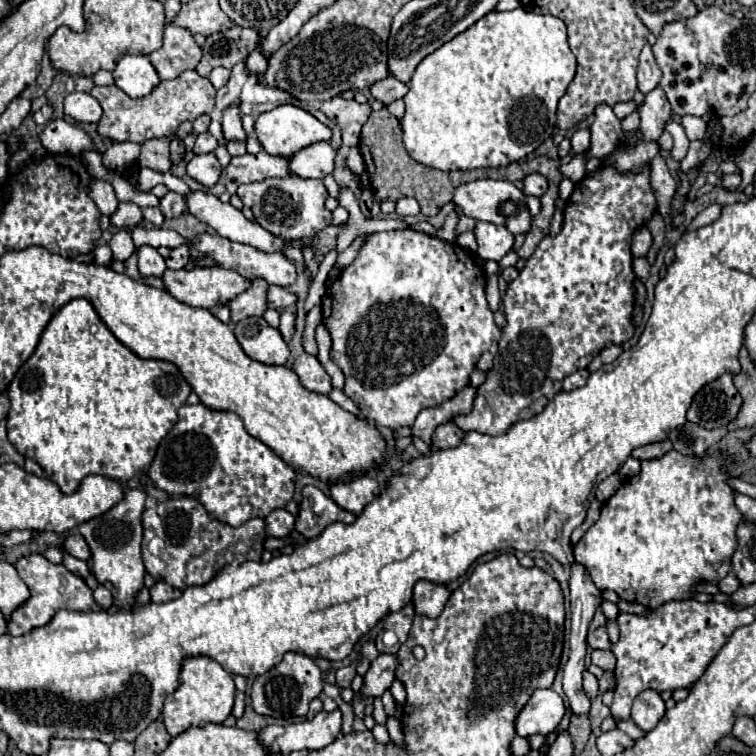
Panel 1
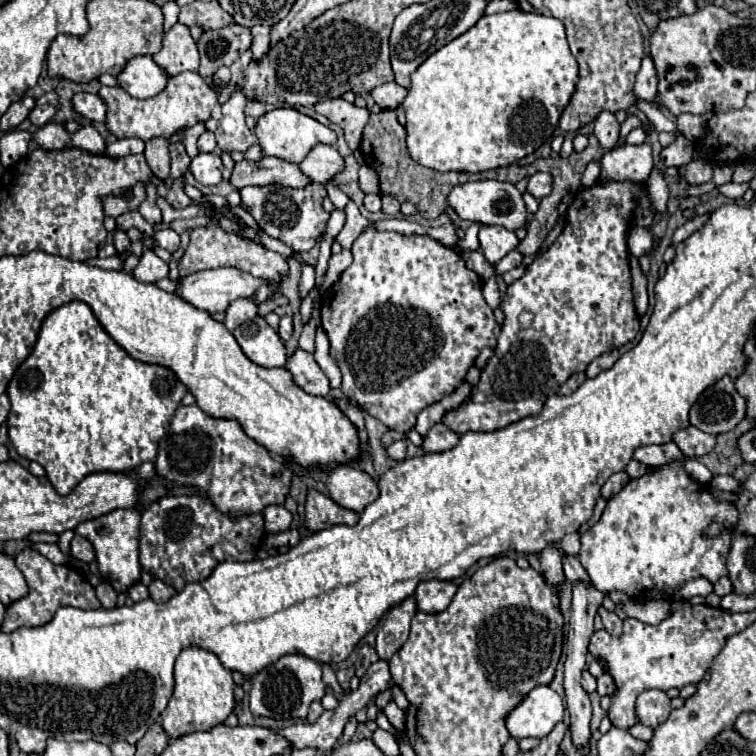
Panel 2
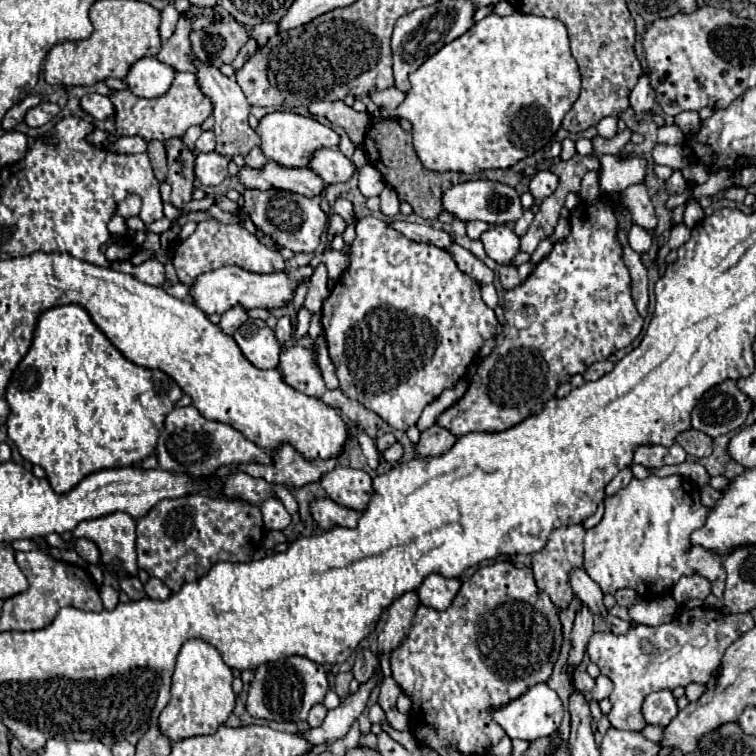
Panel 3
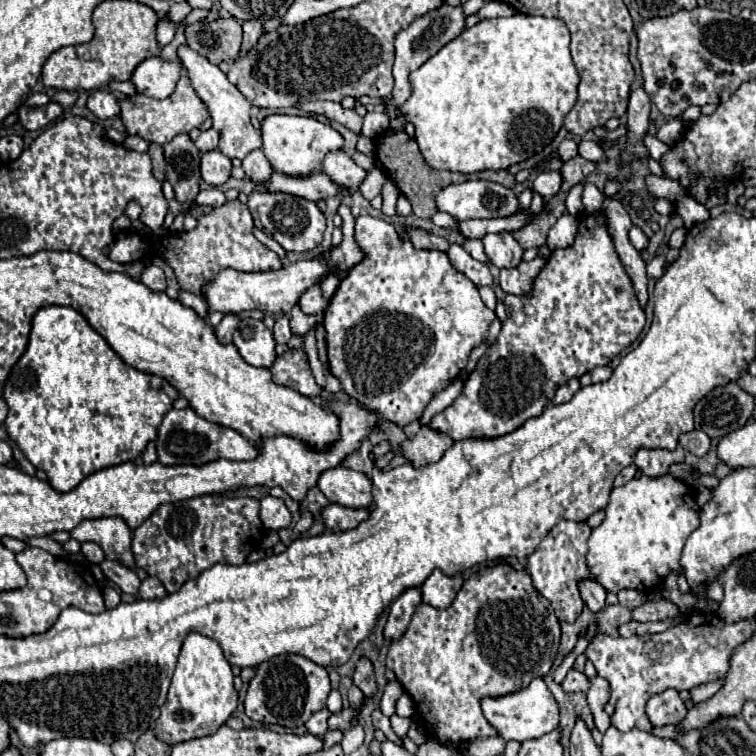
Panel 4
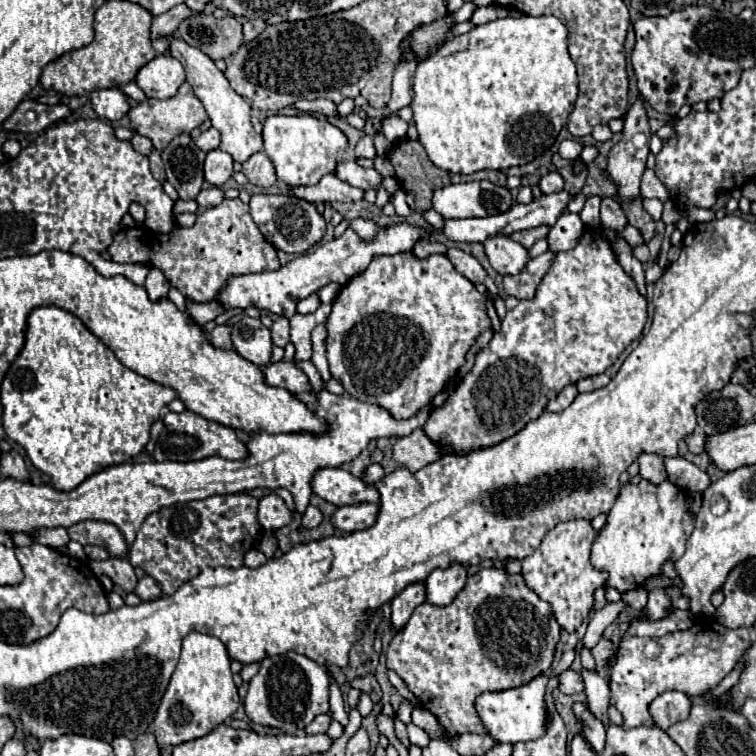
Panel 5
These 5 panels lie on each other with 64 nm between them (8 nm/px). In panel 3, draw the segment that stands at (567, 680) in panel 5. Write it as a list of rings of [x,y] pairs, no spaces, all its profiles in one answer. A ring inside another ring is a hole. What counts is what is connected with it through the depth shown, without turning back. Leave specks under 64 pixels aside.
[[[576,670],[576,688],[580,688],[580,692],[592,692],[594,678],[588,672]]]

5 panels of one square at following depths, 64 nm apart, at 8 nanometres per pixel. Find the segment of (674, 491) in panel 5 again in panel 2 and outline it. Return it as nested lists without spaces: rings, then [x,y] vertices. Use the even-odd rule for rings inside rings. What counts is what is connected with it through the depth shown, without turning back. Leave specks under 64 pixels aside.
[[[678,458],[630,480],[608,500],[602,518],[582,534],[578,560],[604,594],[620,590],[636,602],[670,600],[688,580],[702,576],[716,584],[728,574],[726,556],[736,522],[736,506],[716,500],[710,486],[706,490],[704,484],[692,480],[684,470],[684,458]],[[712,522],[724,526],[720,536],[704,534]]]

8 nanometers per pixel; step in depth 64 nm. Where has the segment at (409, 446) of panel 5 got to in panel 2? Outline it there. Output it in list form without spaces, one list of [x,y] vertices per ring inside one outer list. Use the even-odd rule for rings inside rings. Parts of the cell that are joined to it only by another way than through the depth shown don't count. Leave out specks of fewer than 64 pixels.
[[[436,424],[424,438],[422,450],[424,452],[444,452],[444,450],[454,448],[458,440],[460,440],[460,434],[452,432],[446,424]]]

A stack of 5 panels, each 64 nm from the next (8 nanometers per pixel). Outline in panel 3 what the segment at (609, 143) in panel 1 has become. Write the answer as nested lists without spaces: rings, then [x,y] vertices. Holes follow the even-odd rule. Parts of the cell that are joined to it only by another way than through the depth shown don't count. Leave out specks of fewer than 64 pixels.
[[[606,116],[606,118],[602,118],[602,120],[596,124],[598,134],[600,134],[602,138],[614,138],[616,132],[618,132],[616,122],[618,122],[618,120],[616,120],[614,116]]]

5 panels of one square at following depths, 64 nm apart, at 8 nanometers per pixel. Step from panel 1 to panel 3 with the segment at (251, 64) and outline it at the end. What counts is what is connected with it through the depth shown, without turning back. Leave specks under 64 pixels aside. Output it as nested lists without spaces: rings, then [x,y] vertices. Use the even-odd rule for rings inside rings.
[[[264,22],[264,24],[258,24],[258,26],[254,26],[254,28],[252,28],[252,36],[254,36],[254,40],[256,40],[258,48],[266,46],[266,44],[268,44],[268,40],[277,33],[278,24],[273,22]]]

